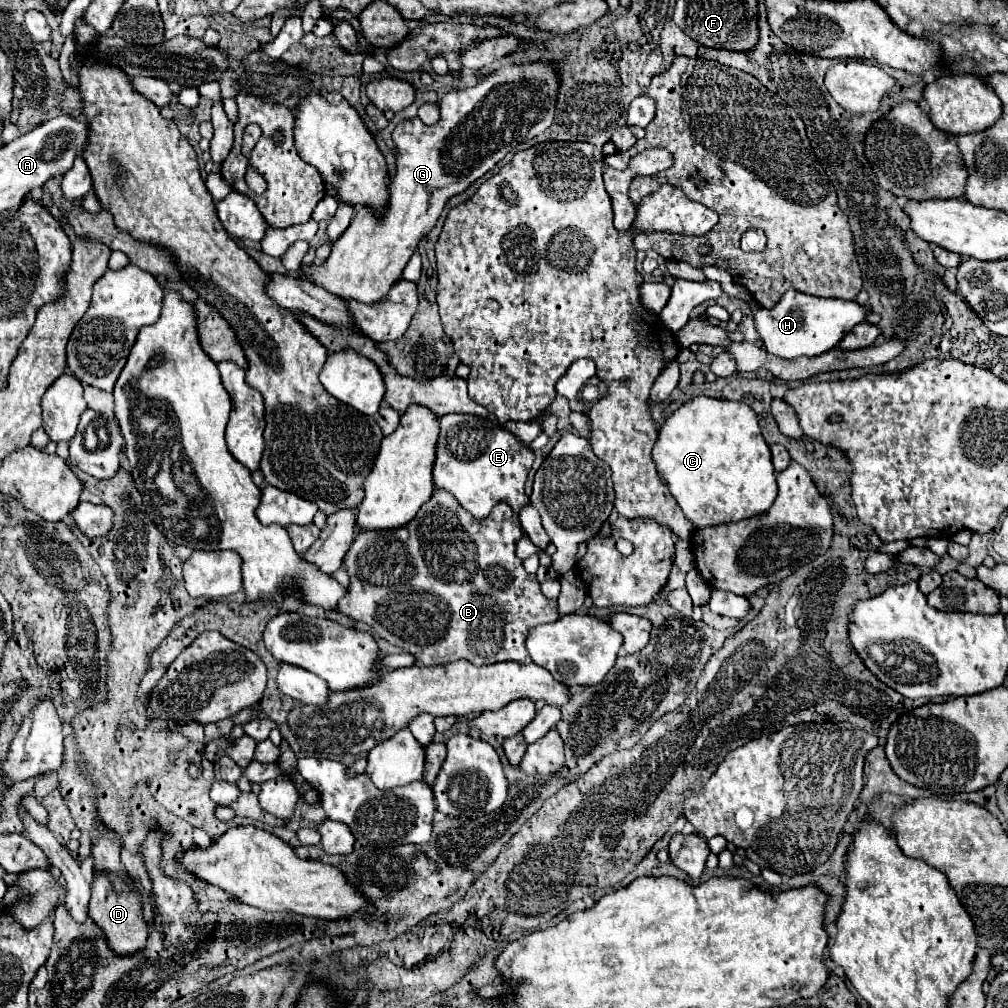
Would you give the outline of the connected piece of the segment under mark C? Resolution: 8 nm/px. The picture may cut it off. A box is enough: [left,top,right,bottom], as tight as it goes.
[652,396,778,528]

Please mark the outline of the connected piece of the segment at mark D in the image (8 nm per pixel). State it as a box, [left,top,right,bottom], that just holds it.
[88,874,148,954]

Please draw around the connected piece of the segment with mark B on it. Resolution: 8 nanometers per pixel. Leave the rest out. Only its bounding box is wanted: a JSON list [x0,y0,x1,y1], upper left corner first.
[338,490,558,666]

